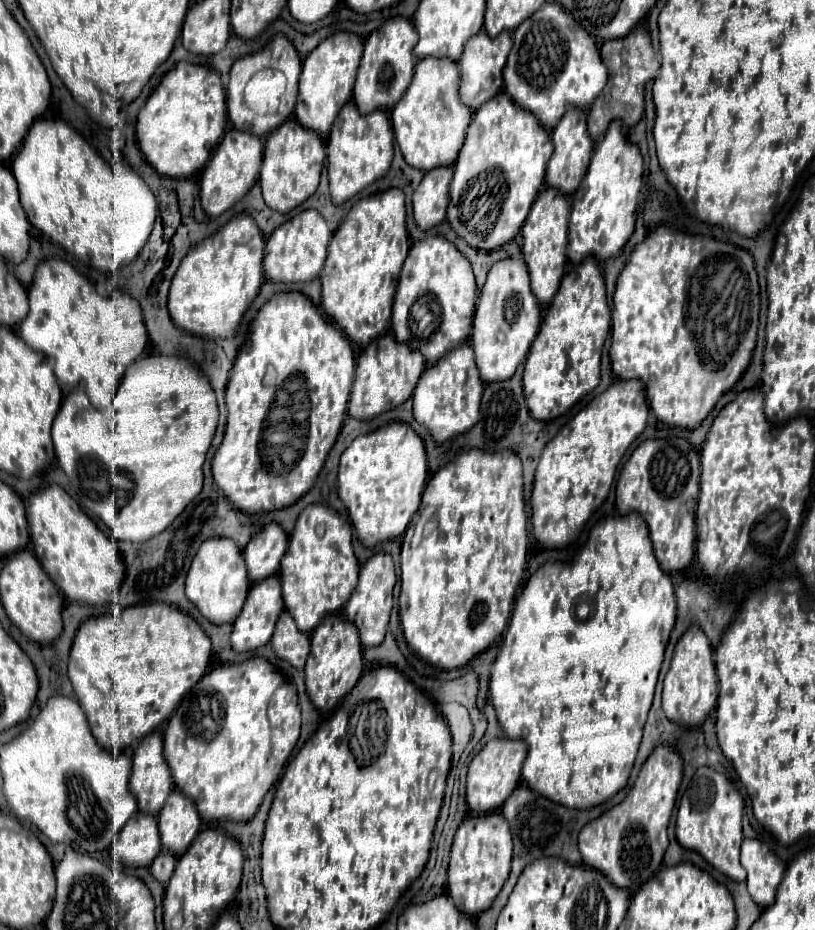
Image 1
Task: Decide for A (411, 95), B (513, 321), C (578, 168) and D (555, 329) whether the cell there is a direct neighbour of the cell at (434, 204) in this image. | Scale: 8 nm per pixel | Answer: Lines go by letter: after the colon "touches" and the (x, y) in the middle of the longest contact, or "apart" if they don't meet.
A: touches (438, 167)
B: apart
C: apart
D: apart

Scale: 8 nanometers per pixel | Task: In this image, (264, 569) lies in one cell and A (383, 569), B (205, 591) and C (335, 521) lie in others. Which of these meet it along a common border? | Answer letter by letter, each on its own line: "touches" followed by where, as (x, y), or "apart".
A: apart
B: touches (246, 568)
C: touches (283, 555)

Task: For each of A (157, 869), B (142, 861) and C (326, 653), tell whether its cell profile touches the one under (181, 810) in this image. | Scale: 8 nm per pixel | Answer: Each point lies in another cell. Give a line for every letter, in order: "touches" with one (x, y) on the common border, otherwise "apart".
A: touches (170, 854)
B: touches (158, 834)
C: apart

